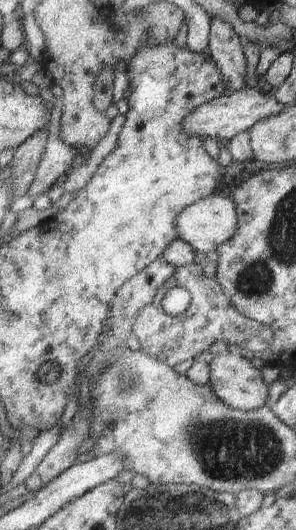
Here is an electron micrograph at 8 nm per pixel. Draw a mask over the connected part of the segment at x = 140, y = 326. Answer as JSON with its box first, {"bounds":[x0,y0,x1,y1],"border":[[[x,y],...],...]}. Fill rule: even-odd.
{"bounds":[133,261,274,367],"border":[[[196,261],[178,267],[175,273],[159,287],[155,299],[137,314],[133,331],[145,351],[171,367],[177,367],[179,363],[185,363],[189,359],[196,360],[209,356],[210,347],[219,340],[223,340],[233,348],[260,353],[269,350],[274,344],[273,329],[245,317],[233,307],[216,278],[205,277],[203,265]],[[172,287],[185,287],[192,295],[189,309],[177,317],[169,315],[162,304],[165,294]]]}

